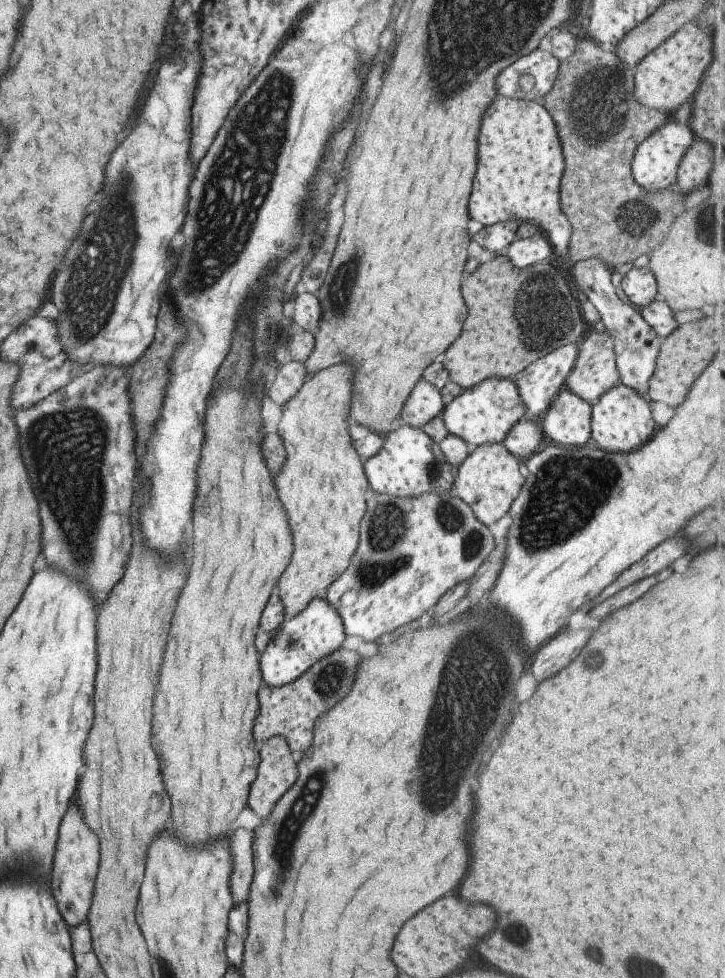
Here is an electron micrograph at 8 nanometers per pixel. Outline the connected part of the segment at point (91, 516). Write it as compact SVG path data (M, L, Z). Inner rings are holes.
M93 365L63 388L13 415L15 428L19 432L19 452L27 468L31 490L35 492L35 500L41 510L41 552L49 566L53 564L63 568L69 578L77 576L83 580L83 584L87 584L87 588L93 592L97 604L105 600L107 592L123 574L131 544L127 504L131 506L135 456L125 384L127 370L117 370L115 366L111 370L111 366Z

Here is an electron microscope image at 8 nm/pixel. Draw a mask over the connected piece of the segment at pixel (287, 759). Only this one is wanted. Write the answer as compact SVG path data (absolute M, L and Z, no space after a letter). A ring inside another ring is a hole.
M277 735L267 739L258 750L259 766L255 780L249 784L247 806L261 818L269 814L273 804L295 782L297 772L289 748L285 738Z

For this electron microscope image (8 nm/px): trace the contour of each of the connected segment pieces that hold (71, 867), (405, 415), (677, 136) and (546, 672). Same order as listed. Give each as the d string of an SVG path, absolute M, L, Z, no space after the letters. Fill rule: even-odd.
M69 808L59 824L59 836L57 836L57 844L55 844L53 870L51 870L51 886L53 886L55 902L57 902L61 918L69 926L81 924L87 916L91 896L93 896L93 884L95 884L98 862L97 838L81 822L81 814L77 812L77 808ZM57 884L59 884L59 888L57 888Z
M419 379L401 407L399 420L413 428L420 429L440 414L443 405L439 391L423 379Z
M669 119L663 126L652 132L635 149L631 159L631 174L639 188L645 192L657 192L673 189L677 180L677 167L685 150L691 146L695 136L690 131L687 121L677 124Z
M588 628L564 631L538 647L531 656L533 662L529 668L535 682L541 682L543 678L553 676L567 666L578 655L592 632Z

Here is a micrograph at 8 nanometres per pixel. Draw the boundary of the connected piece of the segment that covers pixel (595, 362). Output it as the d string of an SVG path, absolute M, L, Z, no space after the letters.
M592 331L587 336L582 337L577 343L577 356L575 357L573 368L569 371L564 382L564 387L587 401L594 402L609 388L613 388L619 380L619 375L615 364L613 343L611 337L606 333L597 334Z

